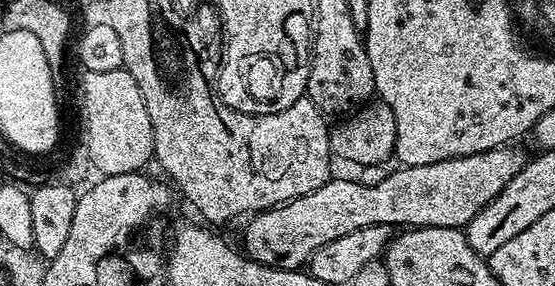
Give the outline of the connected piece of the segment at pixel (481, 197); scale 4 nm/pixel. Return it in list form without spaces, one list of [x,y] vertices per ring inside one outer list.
[[[510,144],[471,156],[439,160],[439,164],[401,166],[396,168],[397,170],[393,168],[379,184],[365,184],[360,180],[352,182],[349,178],[334,177],[307,196],[299,196],[295,200],[284,202],[281,206],[272,206],[269,210],[261,210],[252,215],[246,221],[249,223],[245,226],[244,253],[254,262],[262,262],[264,266],[296,270],[304,267],[309,257],[319,248],[323,248],[323,244],[331,244],[331,240],[339,240],[339,236],[347,236],[347,232],[355,232],[364,226],[464,228],[484,206],[491,204],[491,200],[499,196],[499,192],[503,192],[503,188],[507,188],[507,184],[511,184],[511,180],[515,180],[515,176],[519,176],[527,161],[527,154],[516,150],[517,148],[516,145]]]

